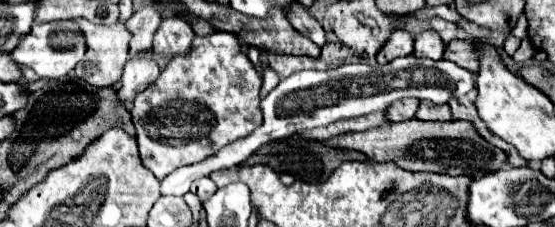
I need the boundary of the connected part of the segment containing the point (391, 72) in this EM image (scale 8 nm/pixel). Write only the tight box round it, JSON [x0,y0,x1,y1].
[161,55,475,195]

